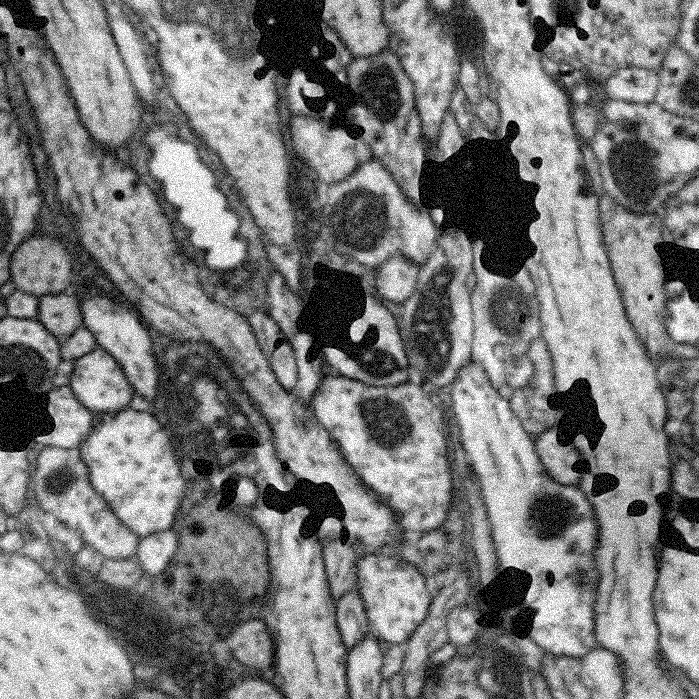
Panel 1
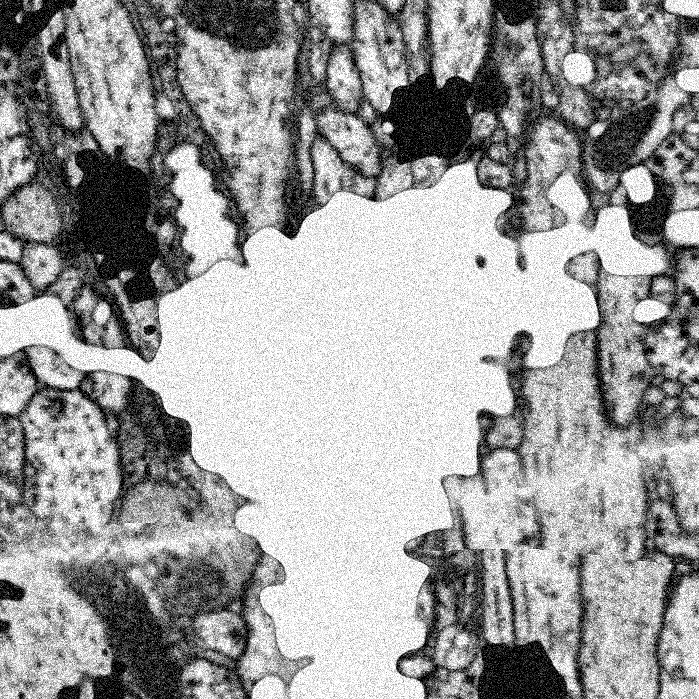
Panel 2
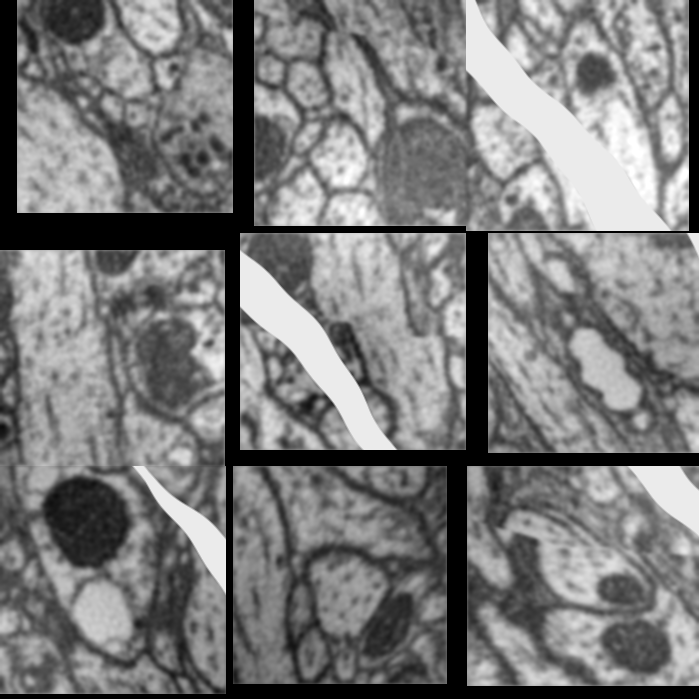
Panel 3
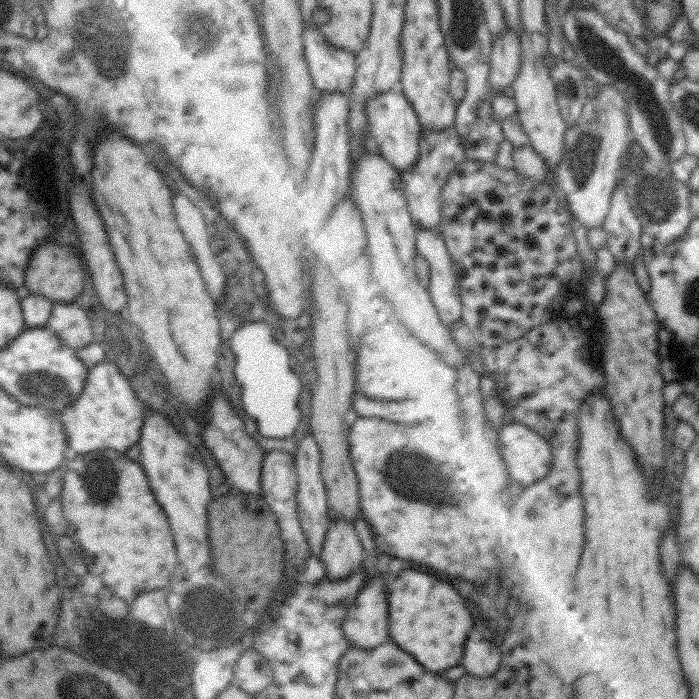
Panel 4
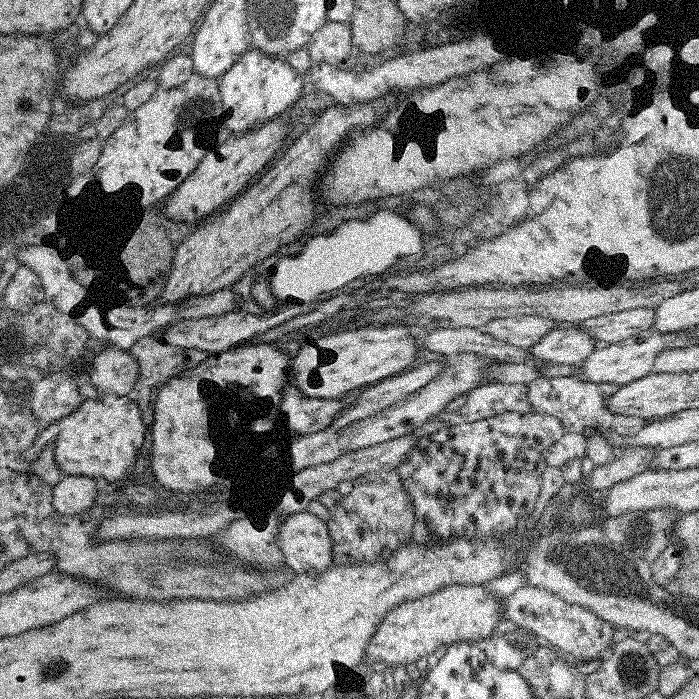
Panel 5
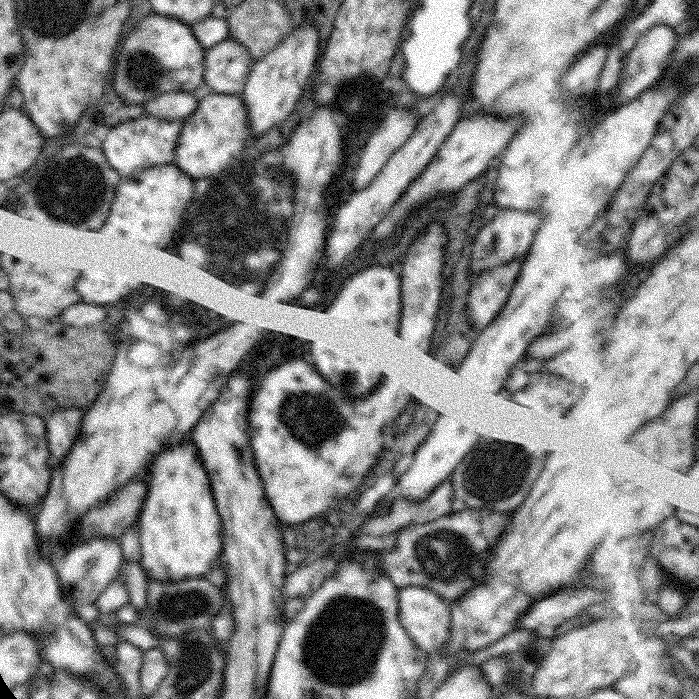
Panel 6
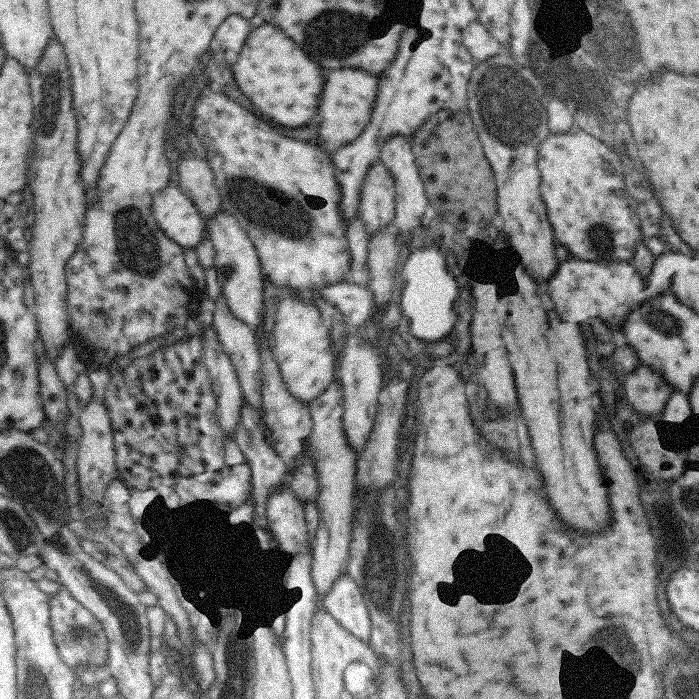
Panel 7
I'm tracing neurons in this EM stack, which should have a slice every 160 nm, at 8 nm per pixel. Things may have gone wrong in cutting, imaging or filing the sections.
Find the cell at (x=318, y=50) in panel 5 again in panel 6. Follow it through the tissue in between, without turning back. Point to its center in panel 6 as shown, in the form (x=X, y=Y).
(x=227, y=66)

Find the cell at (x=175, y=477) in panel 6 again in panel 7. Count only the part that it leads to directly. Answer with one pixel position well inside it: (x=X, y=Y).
(x=275, y=79)

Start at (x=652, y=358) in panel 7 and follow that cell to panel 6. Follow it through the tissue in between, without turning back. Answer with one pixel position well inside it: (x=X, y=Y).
(x=159, y=55)

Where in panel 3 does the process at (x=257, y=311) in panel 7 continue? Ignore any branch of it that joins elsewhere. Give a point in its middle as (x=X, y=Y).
(x=600, y=484)

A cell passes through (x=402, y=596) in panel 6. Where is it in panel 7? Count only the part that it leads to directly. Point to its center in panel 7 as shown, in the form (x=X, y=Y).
(x=173, y=213)

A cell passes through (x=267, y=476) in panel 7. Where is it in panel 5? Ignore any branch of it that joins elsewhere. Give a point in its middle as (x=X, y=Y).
(x=577, y=403)

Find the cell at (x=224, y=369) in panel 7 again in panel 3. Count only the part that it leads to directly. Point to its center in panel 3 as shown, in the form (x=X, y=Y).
(x=670, y=115)

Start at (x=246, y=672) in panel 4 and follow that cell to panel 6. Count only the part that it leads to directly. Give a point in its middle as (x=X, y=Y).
(x=63, y=427)

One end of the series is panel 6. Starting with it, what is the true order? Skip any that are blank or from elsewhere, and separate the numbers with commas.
6, 3, 1, 2, 5, 4, 7

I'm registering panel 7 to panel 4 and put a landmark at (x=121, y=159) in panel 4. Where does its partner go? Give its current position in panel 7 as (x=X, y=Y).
(x=596, y=555)

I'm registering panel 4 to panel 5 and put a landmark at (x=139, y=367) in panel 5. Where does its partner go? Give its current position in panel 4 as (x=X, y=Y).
(x=342, y=542)

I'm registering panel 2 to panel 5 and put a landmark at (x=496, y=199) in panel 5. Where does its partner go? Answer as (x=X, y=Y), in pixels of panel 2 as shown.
(x=194, y=164)

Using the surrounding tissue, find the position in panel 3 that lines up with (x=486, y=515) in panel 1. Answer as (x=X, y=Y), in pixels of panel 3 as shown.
(x=22, y=517)

